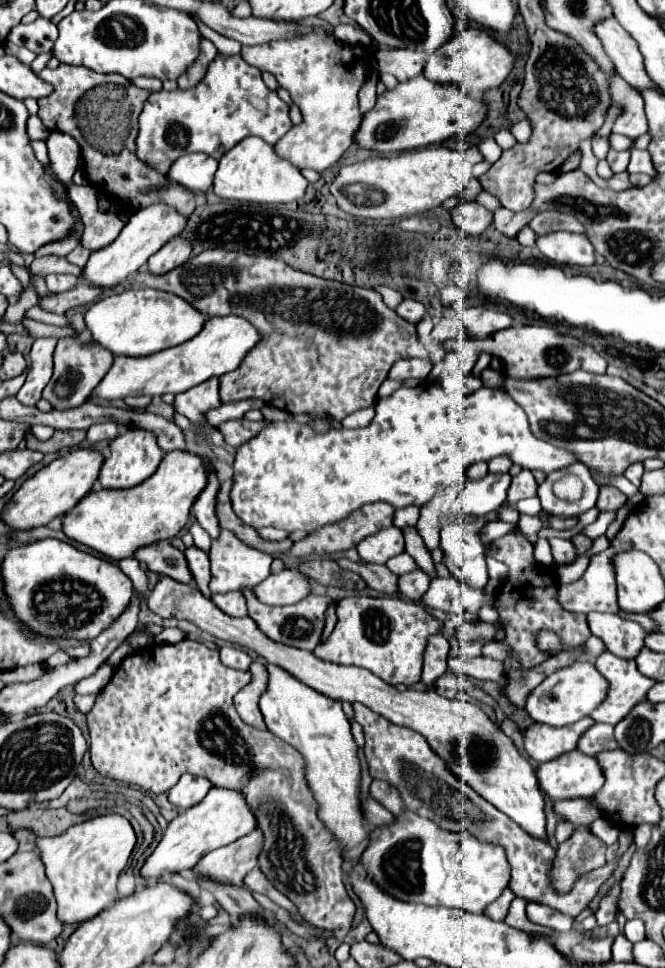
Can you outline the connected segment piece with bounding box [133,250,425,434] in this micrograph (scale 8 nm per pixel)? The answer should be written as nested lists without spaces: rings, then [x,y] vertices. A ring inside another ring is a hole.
[[[207,250],[207,254],[199,254],[195,258],[191,258],[189,262],[185,262],[185,266],[179,266],[177,270],[171,270],[169,274],[165,274],[163,278],[155,278],[149,272],[139,272],[133,278],[133,284],[145,284],[163,292],[171,292],[179,298],[183,298],[185,302],[189,302],[197,312],[201,312],[203,316],[227,316],[227,314],[237,314],[241,318],[245,318],[247,322],[251,322],[253,326],[257,326],[257,332],[261,336],[261,340],[249,350],[249,354],[245,356],[245,360],[241,362],[241,366],[237,370],[231,370],[227,374],[223,374],[219,378],[219,396],[221,402],[235,402],[235,400],[263,400],[265,404],[285,410],[289,414],[307,414],[313,418],[313,430],[317,430],[317,434],[325,434],[327,430],[331,430],[331,420],[343,420],[347,414],[361,410],[361,408],[369,408],[375,398],[377,398],[377,388],[379,384],[387,378],[389,368],[401,360],[401,358],[425,358],[425,348],[417,342],[415,336],[415,326],[405,322],[401,316],[395,314],[395,310],[387,308],[381,300],[381,296],[375,290],[365,290],[365,288],[355,288],[349,284],[341,284],[341,282],[333,282],[333,280],[325,280],[325,278],[317,278],[313,274],[295,270],[291,266],[287,266],[283,260],[277,258],[267,258],[267,256],[247,256],[247,254],[233,254],[227,250]]]

